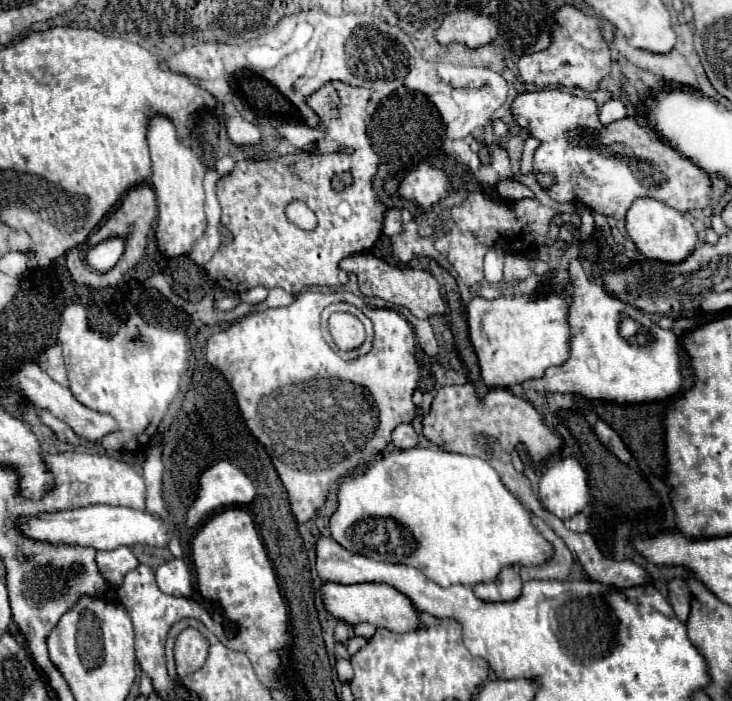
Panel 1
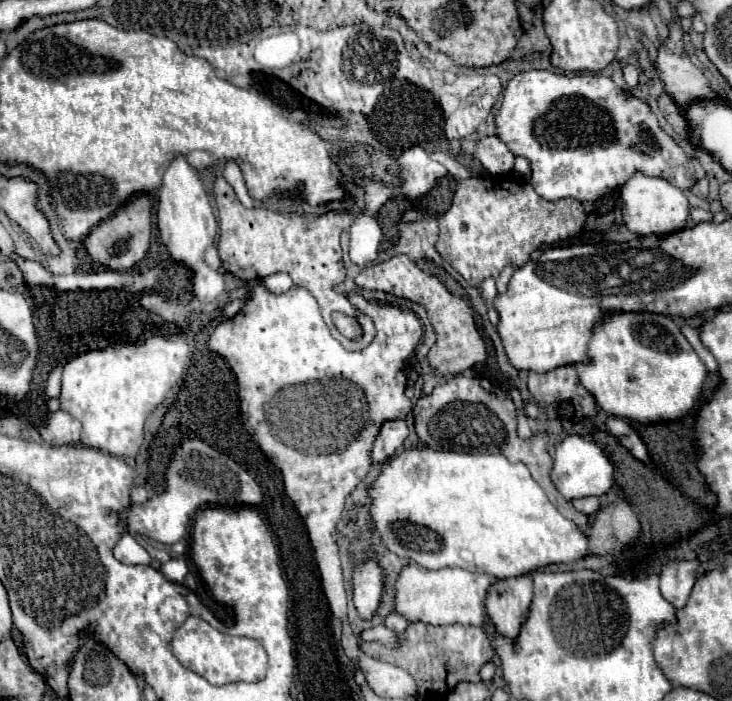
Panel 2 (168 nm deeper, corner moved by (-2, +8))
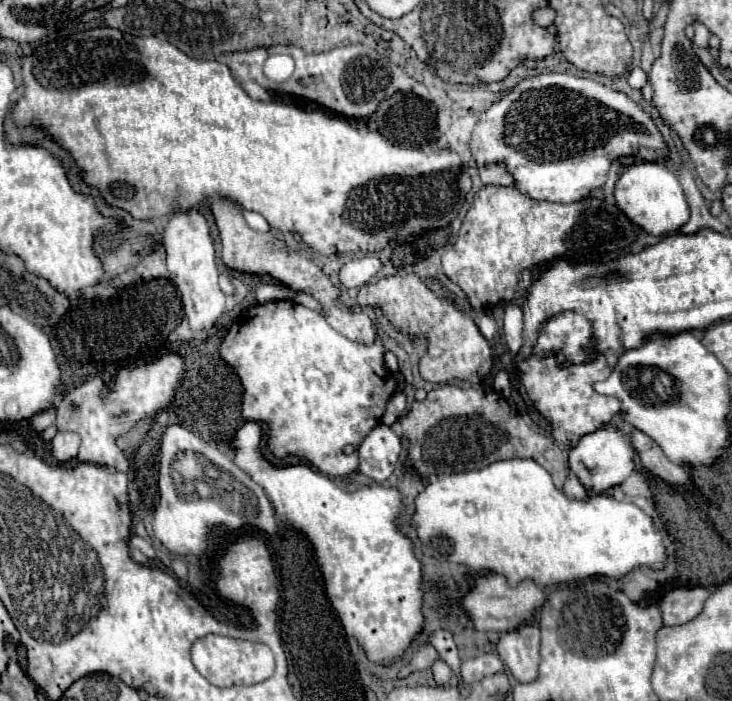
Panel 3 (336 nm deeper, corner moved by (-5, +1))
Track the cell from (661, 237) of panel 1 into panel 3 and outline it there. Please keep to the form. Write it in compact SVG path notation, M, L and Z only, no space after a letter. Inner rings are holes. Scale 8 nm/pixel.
M638 163L628 167L616 183L614 197L624 215L648 235L676 233L690 219L690 207L678 177L660 163Z

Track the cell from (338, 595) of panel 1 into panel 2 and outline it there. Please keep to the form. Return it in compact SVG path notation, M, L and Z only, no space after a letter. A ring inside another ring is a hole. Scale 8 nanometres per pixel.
M409 564L397 578L397 612L411 622L423 622L433 626L445 624L471 624L483 626L487 622L485 594L497 582L489 574L473 574L461 568L427 570L423 566Z

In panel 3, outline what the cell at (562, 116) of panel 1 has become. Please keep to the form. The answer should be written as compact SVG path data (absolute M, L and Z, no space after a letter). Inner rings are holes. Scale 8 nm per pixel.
M566 73L526 77L506 97L480 115L472 133L472 155L478 165L504 161L522 193L528 193L536 201L552 203L574 203L590 197L590 191L600 189L606 183L606 175L614 159L640 157L648 163L662 163L668 153L670 151L660 129L642 105L632 101L626 93L594 79Z

